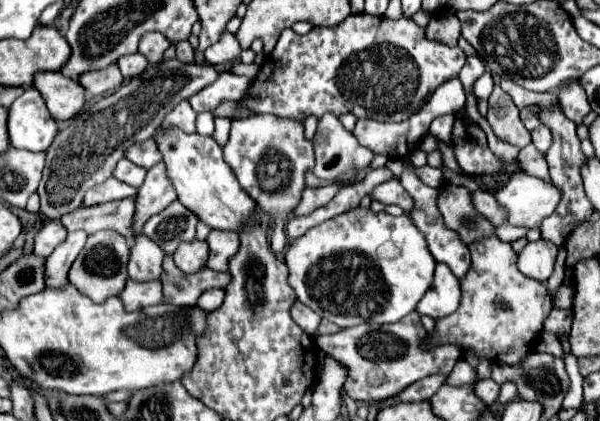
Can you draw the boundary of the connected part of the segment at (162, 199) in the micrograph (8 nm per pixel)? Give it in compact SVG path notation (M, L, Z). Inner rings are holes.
M161 161L159 165L155 165L155 167L151 167L147 171L145 183L139 187L139 193L137 193L137 213L135 213L135 219L137 219L139 225L137 225L135 233L141 233L145 221L149 217L161 213L175 199L177 199L177 191L171 185L171 179L167 175L165 163Z

